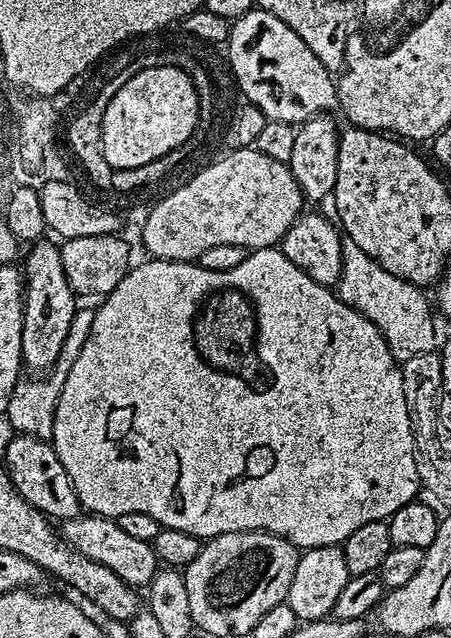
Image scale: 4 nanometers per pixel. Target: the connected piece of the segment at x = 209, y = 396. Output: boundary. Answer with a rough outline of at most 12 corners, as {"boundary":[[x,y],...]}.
{"boundary":[[279,248],[133,265],[51,438],[85,511],[340,546],[401,363]]}

